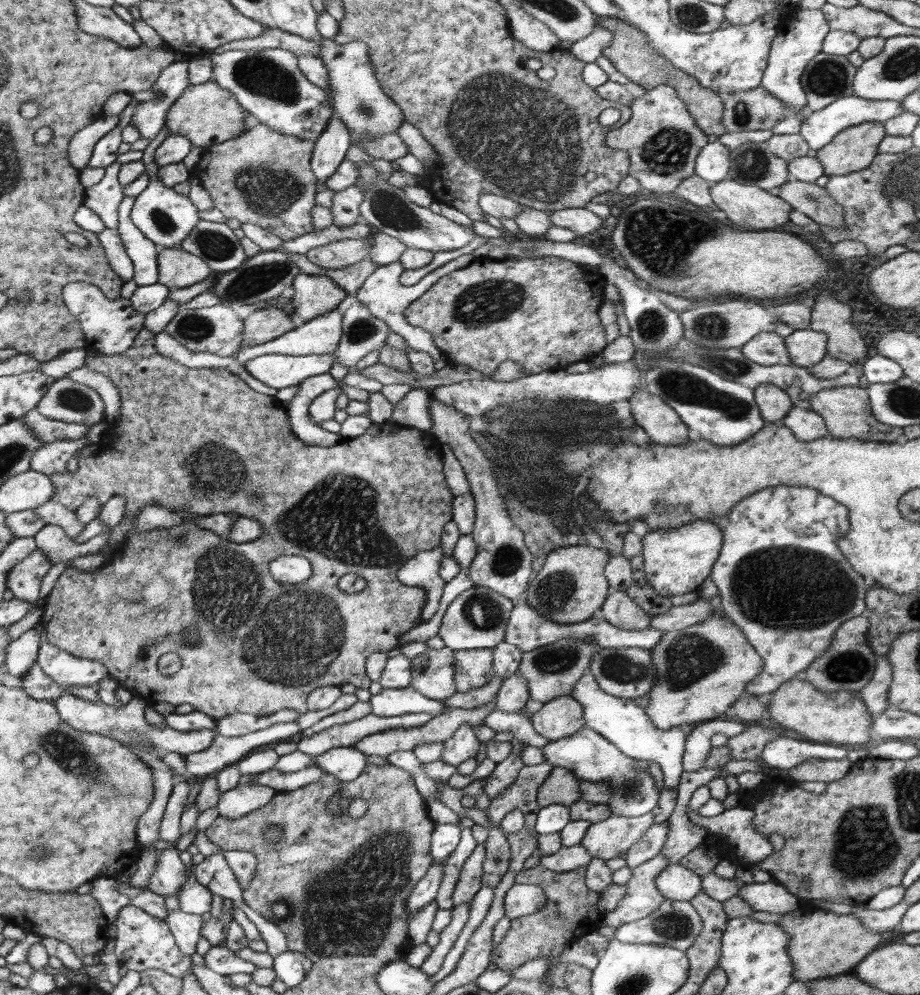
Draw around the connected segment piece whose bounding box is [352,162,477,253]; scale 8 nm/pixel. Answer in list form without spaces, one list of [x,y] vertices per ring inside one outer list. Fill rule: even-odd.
[[[354,163],[358,165],[358,178],[354,180],[354,187],[360,187],[364,193],[364,200],[359,206],[361,220],[368,223],[375,230],[389,234],[403,242],[407,247],[435,252],[448,252],[462,248],[472,242],[477,234],[472,227],[458,224],[444,216],[434,214],[429,207],[420,206],[412,202],[401,188],[392,186],[384,172],[377,171],[370,163]]]

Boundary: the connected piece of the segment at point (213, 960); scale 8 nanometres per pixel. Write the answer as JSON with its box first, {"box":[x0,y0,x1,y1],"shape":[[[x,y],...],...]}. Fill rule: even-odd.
{"box":[203,946,257,977],"shape":[[[212,946],[203,956],[204,964],[210,970],[218,974],[229,977],[231,974],[252,974],[257,966],[240,956],[236,956],[234,951],[228,950],[225,946]]]}

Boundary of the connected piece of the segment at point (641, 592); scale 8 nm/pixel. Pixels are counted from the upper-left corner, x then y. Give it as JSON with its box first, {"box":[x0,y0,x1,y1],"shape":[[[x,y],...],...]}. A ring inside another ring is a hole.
{"box":[625,554,672,617],"shape":[[[642,554],[634,555],[630,561],[633,581],[630,587],[625,590],[626,594],[646,612],[648,616],[654,617],[670,609],[670,607],[672,607],[670,597],[660,596],[660,594],[656,592],[656,589],[646,581]]]}

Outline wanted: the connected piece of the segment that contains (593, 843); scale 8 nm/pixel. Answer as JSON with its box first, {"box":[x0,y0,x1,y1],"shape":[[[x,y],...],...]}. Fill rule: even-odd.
{"box":[580,813,652,861],"shape":[[[651,813],[638,817],[610,816],[607,820],[592,823],[580,845],[593,857],[607,861],[628,852],[652,826]]]}

